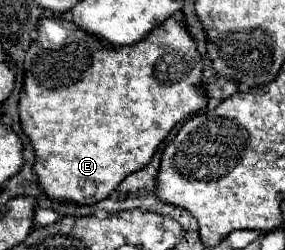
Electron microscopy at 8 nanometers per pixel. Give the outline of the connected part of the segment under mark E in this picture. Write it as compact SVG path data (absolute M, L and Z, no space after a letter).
M56 17L54 21L58 21L58 25L64 31L64 41L62 43L54 43L46 33L42 33L42 37L38 37L30 49L26 51L24 57L24 89L20 93L20 103L18 103L18 113L20 113L20 125L22 131L26 133L26 137L30 139L30 145L34 147L36 153L36 161L34 161L34 175L38 177L38 187L54 201L70 201L76 205L92 205L98 203L102 199L106 199L124 177L128 177L130 173L142 169L148 165L148 161L152 159L156 147L164 141L164 137L172 131L172 127L180 121L184 121L188 115L204 109L204 91L202 91L202 57L196 51L196 45L192 41L192 37L188 35L186 27L176 21L176 19L166 19L162 23L162 27L156 27L148 37L144 37L142 41L134 43L134 45L126 45L126 47L112 47L106 41L78 29L72 21L66 21L62 17Z

